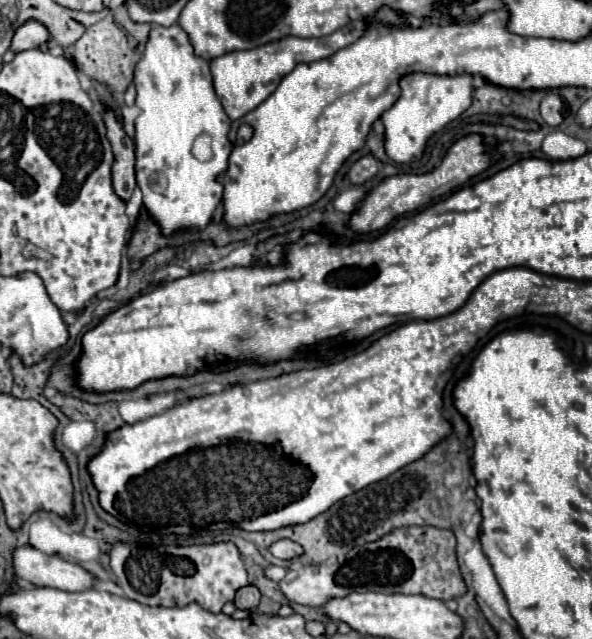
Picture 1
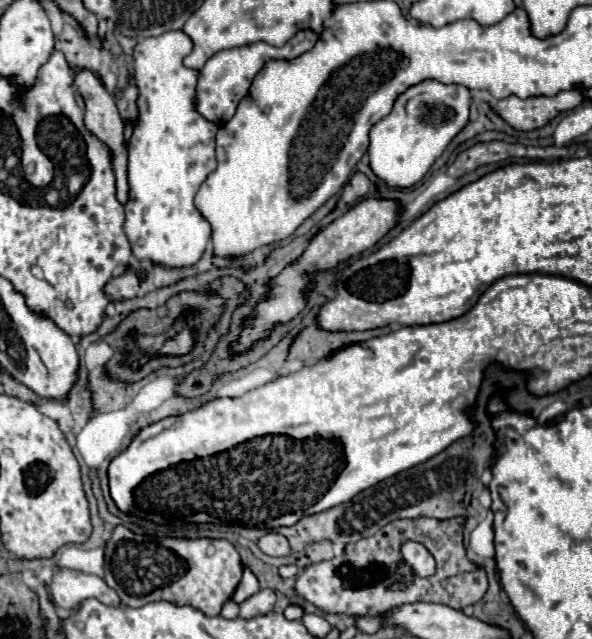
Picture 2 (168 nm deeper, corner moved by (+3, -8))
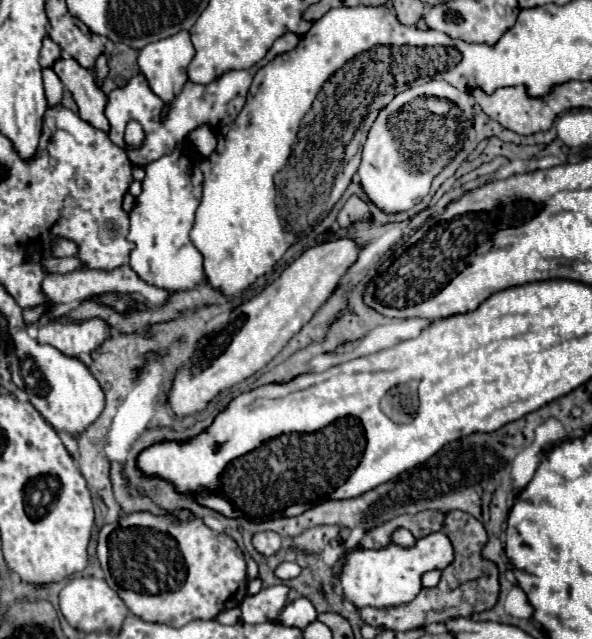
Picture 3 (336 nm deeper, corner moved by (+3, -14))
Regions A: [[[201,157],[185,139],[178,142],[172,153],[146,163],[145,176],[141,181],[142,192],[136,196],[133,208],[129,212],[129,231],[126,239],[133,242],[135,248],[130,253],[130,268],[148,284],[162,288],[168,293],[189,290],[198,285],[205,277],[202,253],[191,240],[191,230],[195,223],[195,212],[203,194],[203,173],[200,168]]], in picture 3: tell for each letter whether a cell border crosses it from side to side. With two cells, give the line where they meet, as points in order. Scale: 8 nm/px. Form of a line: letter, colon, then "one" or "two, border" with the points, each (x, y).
A: one

